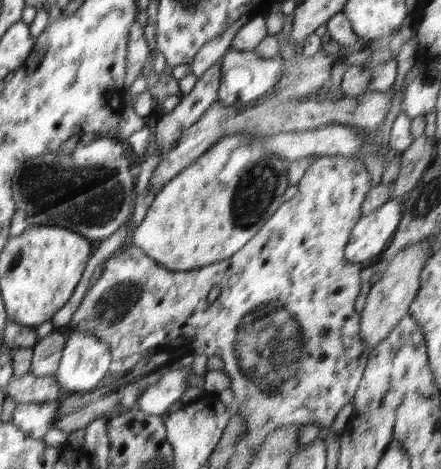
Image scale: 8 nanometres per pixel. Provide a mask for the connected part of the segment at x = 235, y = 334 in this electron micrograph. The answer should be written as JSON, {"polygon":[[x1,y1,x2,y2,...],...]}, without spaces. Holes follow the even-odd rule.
{"polygon":[[319,156,306,169,304,176,300,179,296,194,287,201,284,201,274,214,264,223,264,226,254,235,238,252,235,252,230,258,209,264,199,269,189,271,173,271,164,268,154,259,151,259,141,248,134,245,124,245,122,249,111,256,104,264,103,271,92,289,86,293,78,310,72,316,72,320,66,327,67,332,86,332,96,336,98,340,106,342,111,350,111,361,124,359,139,353,144,353,148,348,159,350,162,345,170,344,172,340,178,344,176,348,190,346,193,354,206,354,207,357,215,355,220,356,224,361,224,374,230,379,229,388,234,392,234,410,243,414,246,418,246,437,243,443,248,447,260,447,266,437,276,428,288,424,297,424,310,422,318,427,325,428,334,422,338,412,355,395,356,389,362,379,367,359,369,358,369,348,360,342,360,316,355,310,355,302,358,297,360,280,360,264,349,263,344,256,345,246,352,227,362,216,361,204,366,198,366,193,370,190,371,178,366,171,363,159,354,156],[212,288,220,288,220,296,212,304,208,302,208,295]]}

